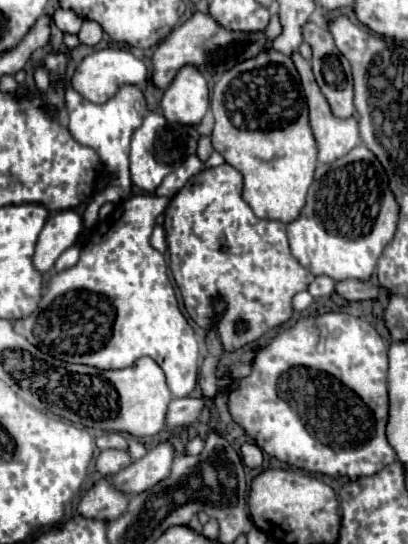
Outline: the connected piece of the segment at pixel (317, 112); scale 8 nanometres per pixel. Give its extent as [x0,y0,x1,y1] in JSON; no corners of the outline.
[290,51,360,163]

